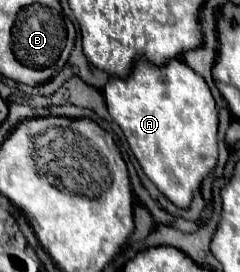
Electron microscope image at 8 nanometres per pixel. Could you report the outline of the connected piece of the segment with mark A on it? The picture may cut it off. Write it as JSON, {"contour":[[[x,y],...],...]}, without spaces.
{"contour":[[[138,58],[126,78],[110,78],[102,92],[144,174],[174,206],[188,208],[202,178],[218,160],[218,112],[208,84],[178,58],[164,66]]]}

